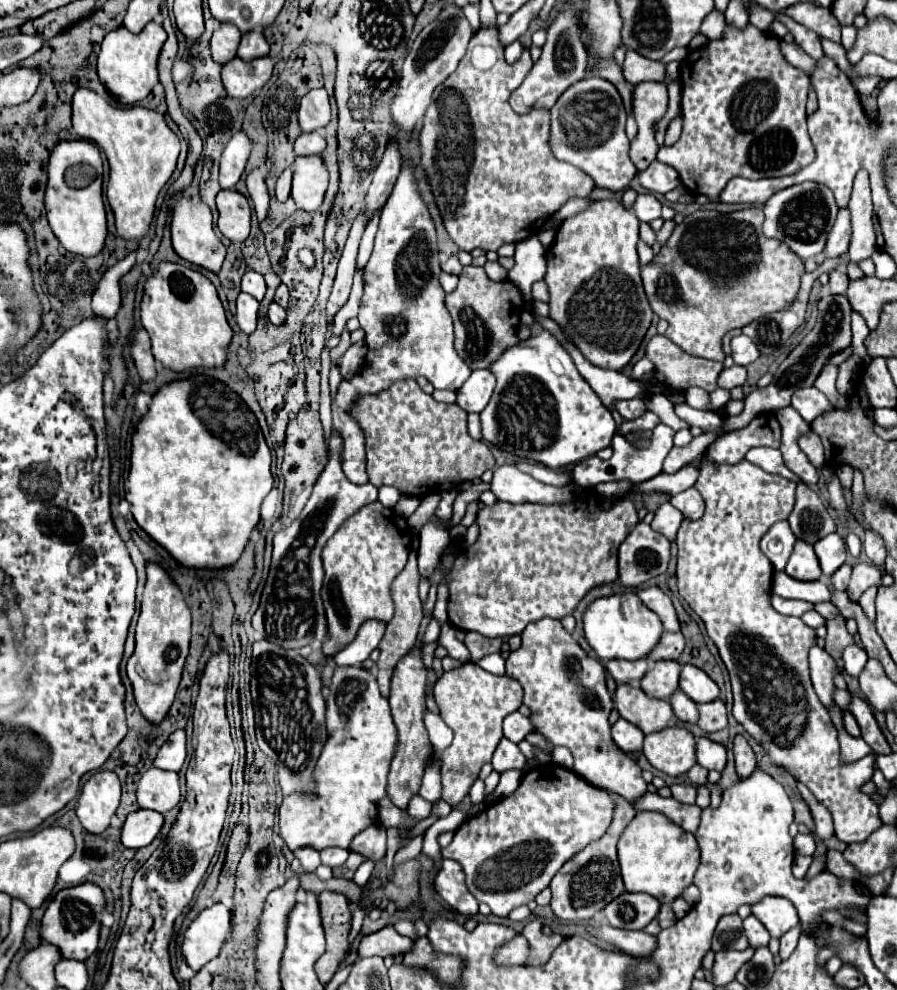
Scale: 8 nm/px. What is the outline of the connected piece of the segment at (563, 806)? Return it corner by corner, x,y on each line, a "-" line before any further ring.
556,763
538,765
532,771
526,771
520,787
504,797
488,805
478,815
466,819
454,833
454,839
448,847
442,849
442,857
450,857
458,861
466,873
466,885
470,893
486,903
494,915
506,917
512,909
520,905
528,905
542,889
550,885
550,879
558,873
558,869
580,853
588,843
598,841
610,827
614,815
614,799
608,791
590,785
572,769
560,767

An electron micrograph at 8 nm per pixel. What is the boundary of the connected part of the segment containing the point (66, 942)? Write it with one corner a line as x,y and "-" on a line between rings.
86,881
76,887
66,887
54,895
54,899
50,901
50,905
42,917
42,937
48,943
56,945
60,949
62,957
84,961
98,947
100,925
102,925
100,917
102,917
104,909
106,909
106,897
104,897
104,891
96,883

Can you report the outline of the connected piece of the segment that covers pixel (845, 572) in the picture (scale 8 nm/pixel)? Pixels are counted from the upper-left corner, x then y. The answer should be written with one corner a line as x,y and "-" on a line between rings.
842,565
836,573
834,573
834,581
832,581
832,585
834,585
834,589
840,589
840,591
844,591
846,587
848,587
848,583
850,583
850,573
852,573
852,567
850,565

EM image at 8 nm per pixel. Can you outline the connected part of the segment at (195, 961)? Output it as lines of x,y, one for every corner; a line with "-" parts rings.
216,903
204,909
186,929
182,941
182,955
190,969
198,971
208,961
218,957
222,945
226,943
228,931
232,927
232,913
222,905

